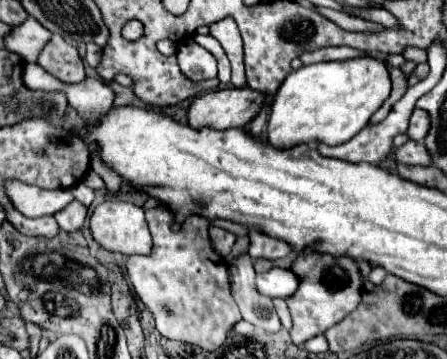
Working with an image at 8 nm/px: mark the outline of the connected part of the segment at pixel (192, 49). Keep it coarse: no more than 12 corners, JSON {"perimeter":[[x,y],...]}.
{"perimeter":[[179,42],[177,60],[189,80],[217,76],[217,60],[195,44]]}

